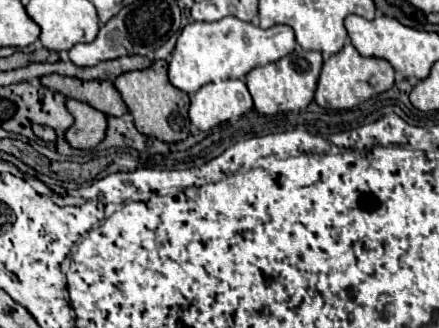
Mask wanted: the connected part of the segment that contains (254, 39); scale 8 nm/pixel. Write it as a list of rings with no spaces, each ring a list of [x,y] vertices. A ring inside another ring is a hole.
[[[226,16],[218,22],[194,22],[188,24],[172,52],[168,76],[170,82],[188,92],[198,92],[204,84],[226,80],[226,78],[244,78],[252,68],[266,66],[290,54],[296,48],[294,30],[290,26],[278,24],[268,30],[254,26],[252,22],[244,22],[236,16]]]

